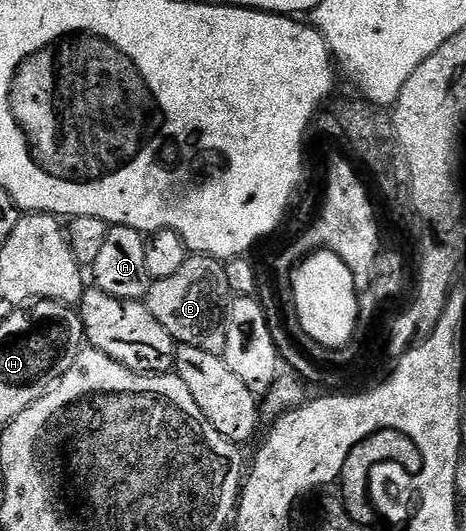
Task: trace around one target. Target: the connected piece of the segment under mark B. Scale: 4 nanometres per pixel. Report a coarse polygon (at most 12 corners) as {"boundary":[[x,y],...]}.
{"boundary":[[191,253],[144,299],[175,343],[225,355],[226,267]]}

